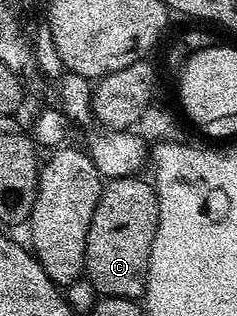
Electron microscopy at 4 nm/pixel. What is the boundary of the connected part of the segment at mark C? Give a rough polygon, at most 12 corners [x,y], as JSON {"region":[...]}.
{"region":[[105,180],[84,275],[98,297],[144,297],[158,189]]}

